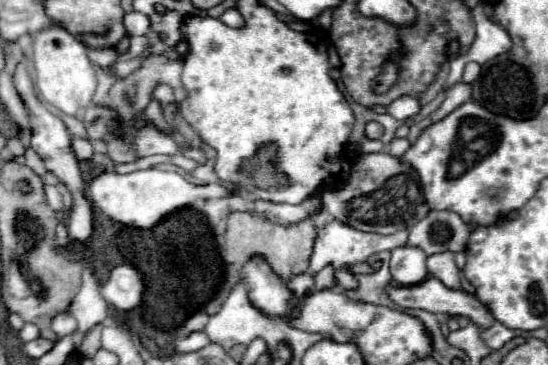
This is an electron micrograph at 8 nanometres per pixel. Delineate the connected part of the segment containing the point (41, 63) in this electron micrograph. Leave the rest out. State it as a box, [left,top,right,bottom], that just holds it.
[35,28,97,114]

